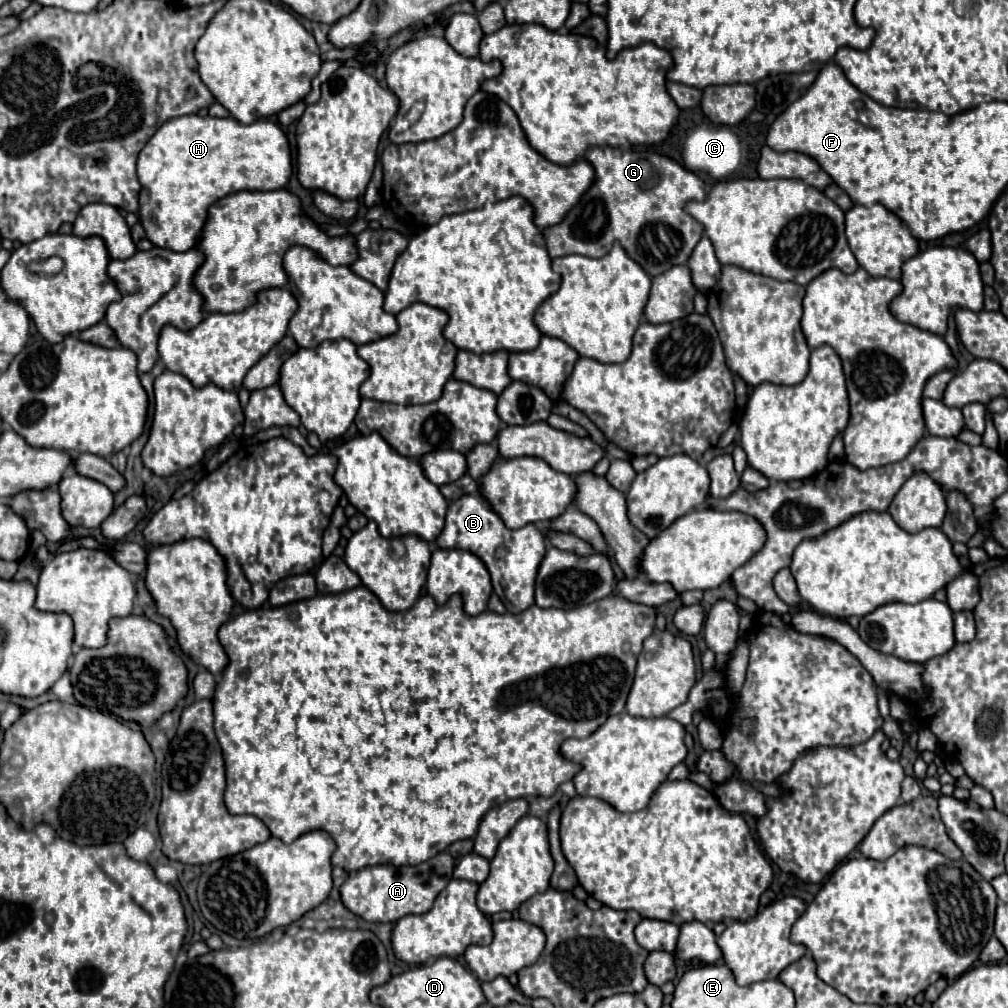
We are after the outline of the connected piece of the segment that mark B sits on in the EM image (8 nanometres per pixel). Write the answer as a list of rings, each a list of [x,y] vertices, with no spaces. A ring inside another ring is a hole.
[[[468,494],[450,502],[446,526],[436,538],[436,546],[446,550],[462,548],[480,556],[490,570],[494,590],[502,596],[504,602],[510,602],[514,606],[514,614],[520,614],[534,604],[534,582],[538,566],[546,554],[544,536],[534,524],[510,530],[504,526],[502,518],[492,510],[482,494]]]

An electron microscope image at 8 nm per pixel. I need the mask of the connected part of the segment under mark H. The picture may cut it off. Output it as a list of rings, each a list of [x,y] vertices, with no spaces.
[[[188,114],[188,116],[180,116],[180,118],[174,118],[174,120],[168,120],[152,138],[150,142],[142,148],[140,156],[138,156],[138,180],[142,184],[142,190],[140,190],[140,220],[142,220],[142,226],[146,230],[146,238],[160,246],[160,248],[170,248],[174,252],[186,252],[190,248],[194,248],[198,244],[198,238],[202,236],[202,226],[208,218],[208,206],[214,204],[216,200],[228,196],[228,194],[234,194],[234,192],[240,192],[240,190],[278,190],[278,188],[284,188],[288,184],[292,176],[292,154],[290,154],[290,142],[286,138],[286,134],[280,130],[278,124],[274,122],[264,122],[264,120],[258,120],[254,124],[240,124],[236,122],[232,116],[228,118],[212,118],[212,116],[198,116],[198,114]]]

